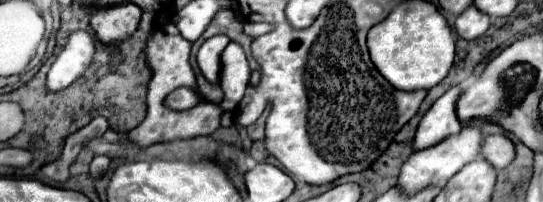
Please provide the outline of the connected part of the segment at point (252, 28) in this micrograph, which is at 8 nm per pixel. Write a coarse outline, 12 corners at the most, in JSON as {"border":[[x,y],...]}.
{"border":[[244,21],[244,33],[250,39],[268,33],[272,25]]}

